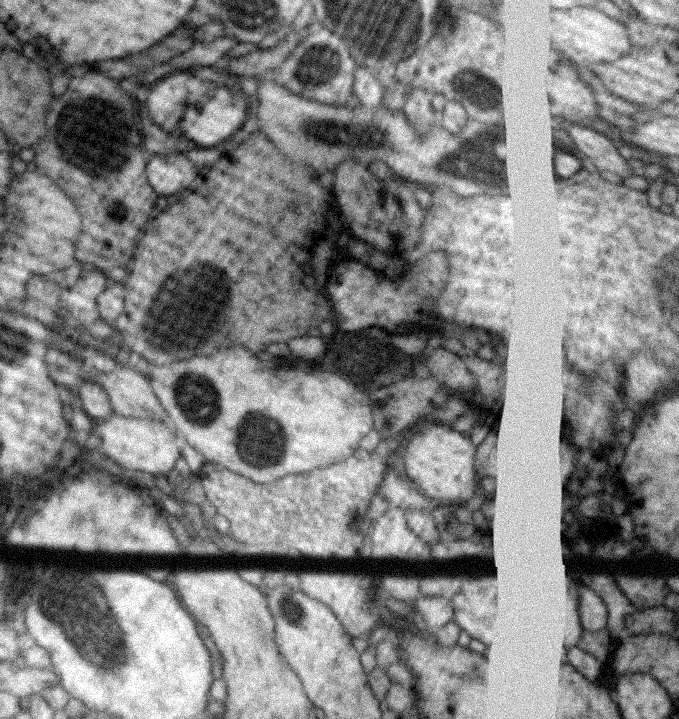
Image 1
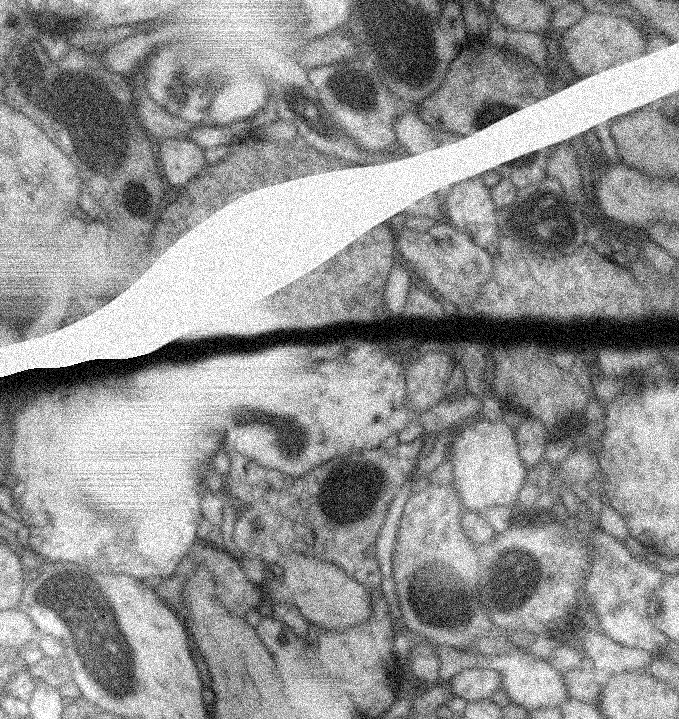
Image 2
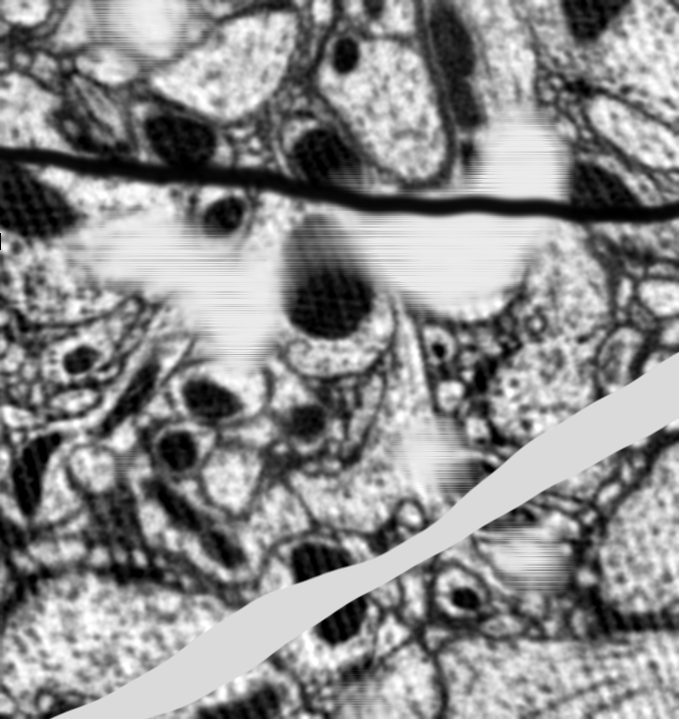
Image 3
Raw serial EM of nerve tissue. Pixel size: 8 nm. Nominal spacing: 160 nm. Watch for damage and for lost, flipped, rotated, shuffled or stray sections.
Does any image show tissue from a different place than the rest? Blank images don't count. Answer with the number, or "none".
3

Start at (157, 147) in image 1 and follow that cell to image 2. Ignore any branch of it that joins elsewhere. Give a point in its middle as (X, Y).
(160, 124)

